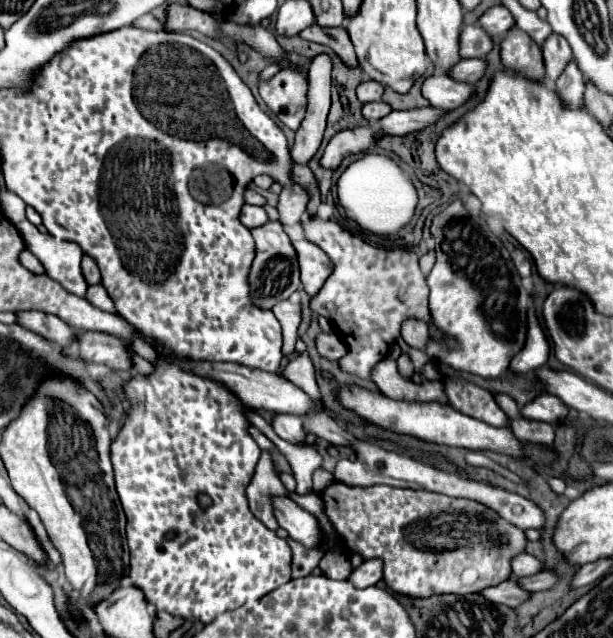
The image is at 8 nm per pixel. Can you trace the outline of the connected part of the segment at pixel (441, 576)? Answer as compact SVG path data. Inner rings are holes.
M334 481L322 491L324 513L336 529L338 537L344 541L350 555L360 555L364 561L382 559L382 581L386 587L398 595L428 599L430 595L466 595L476 593L494 583L506 581L510 571L510 559L524 551L526 535L522 529L504 523L478 503L470 503L470 499L450 499L446 495L434 495L428 491L410 491L396 489L388 485L374 487L350 487Z

